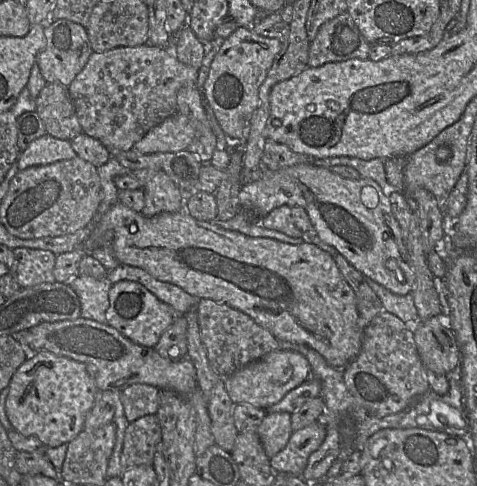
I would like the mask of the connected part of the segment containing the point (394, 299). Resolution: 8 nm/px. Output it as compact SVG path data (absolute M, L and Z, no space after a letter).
M366 277L365 279L381 300L385 311L397 316L411 327L419 322L419 316L412 293L397 295L370 278Z

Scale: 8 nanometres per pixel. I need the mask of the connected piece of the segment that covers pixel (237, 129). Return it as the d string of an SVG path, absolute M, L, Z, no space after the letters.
M239 27L228 38L226 38L224 40L219 51L215 55L215 57L212 61L211 67L210 67L208 77L207 77L205 83L204 83L202 94L203 94L204 98L207 100L208 104L210 105L220 127L222 128L224 133L227 135L228 145L229 145L229 141L231 141L232 143L236 143L236 144L240 144L240 142L245 144L245 139L247 138L249 131L250 131L251 119L253 117L254 112L256 111L256 109L259 106L259 90L260 90L260 87L263 84L264 80L266 79L267 74L272 67L274 59L276 58L276 56L281 51L282 44L283 43L276 38L268 38L268 37L260 36L260 35L256 34L255 32L253 32L248 27Z

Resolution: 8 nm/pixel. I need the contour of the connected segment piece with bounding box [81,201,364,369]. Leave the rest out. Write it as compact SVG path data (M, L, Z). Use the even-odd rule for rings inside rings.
M118 201L100 218L90 236L82 244L81 250L85 254L90 254L94 249L103 245L111 245L113 253L120 263L142 268L156 279L176 285L197 298L209 299L235 308L268 330L278 341L304 344L320 353L333 367L344 369L360 353L364 331L358 323L359 315L354 291L341 274L333 257L314 244L303 242L299 245L292 245L271 238L250 237L237 231L224 229L216 221L197 220L186 209L178 212L162 212L153 217L145 217L142 212L136 212Z

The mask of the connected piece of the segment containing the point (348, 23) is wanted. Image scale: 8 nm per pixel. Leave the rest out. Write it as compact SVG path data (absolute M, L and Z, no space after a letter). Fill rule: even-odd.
M348 12L324 23L311 41L308 65L319 67L349 59L367 60L371 44L361 34Z

